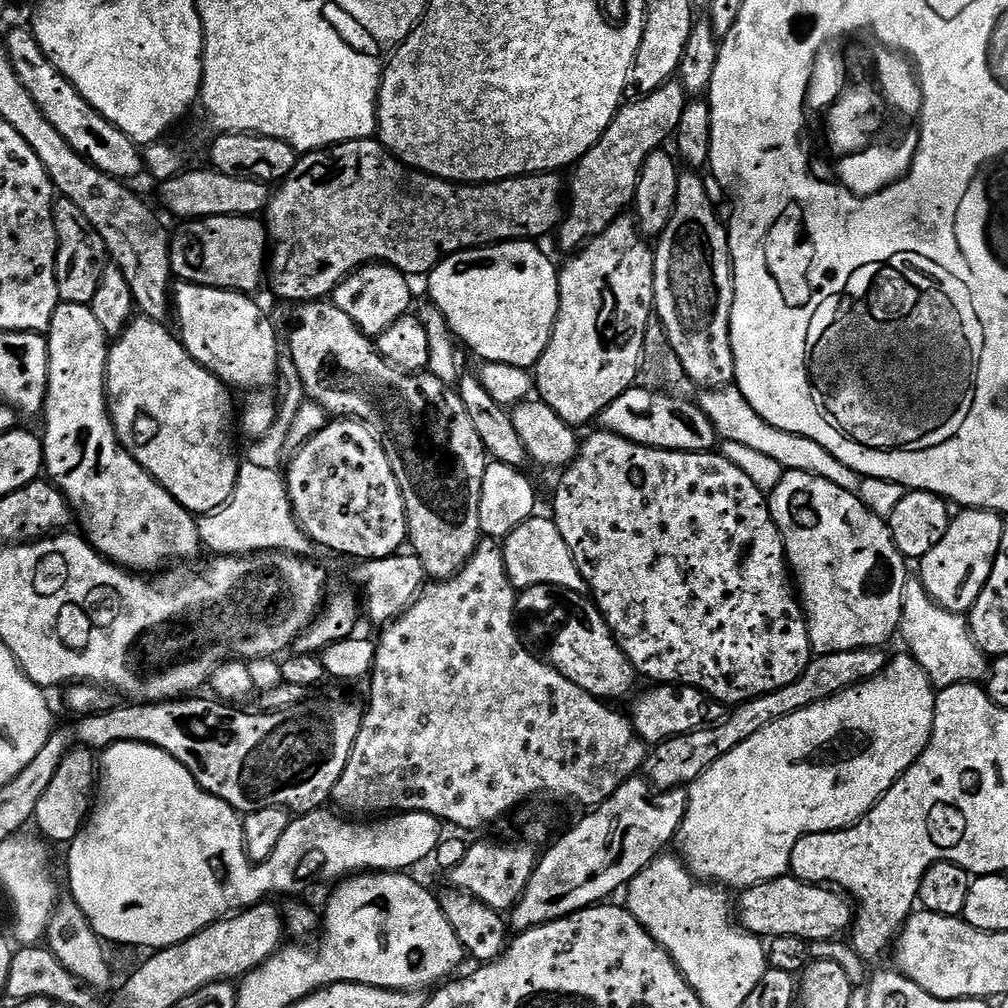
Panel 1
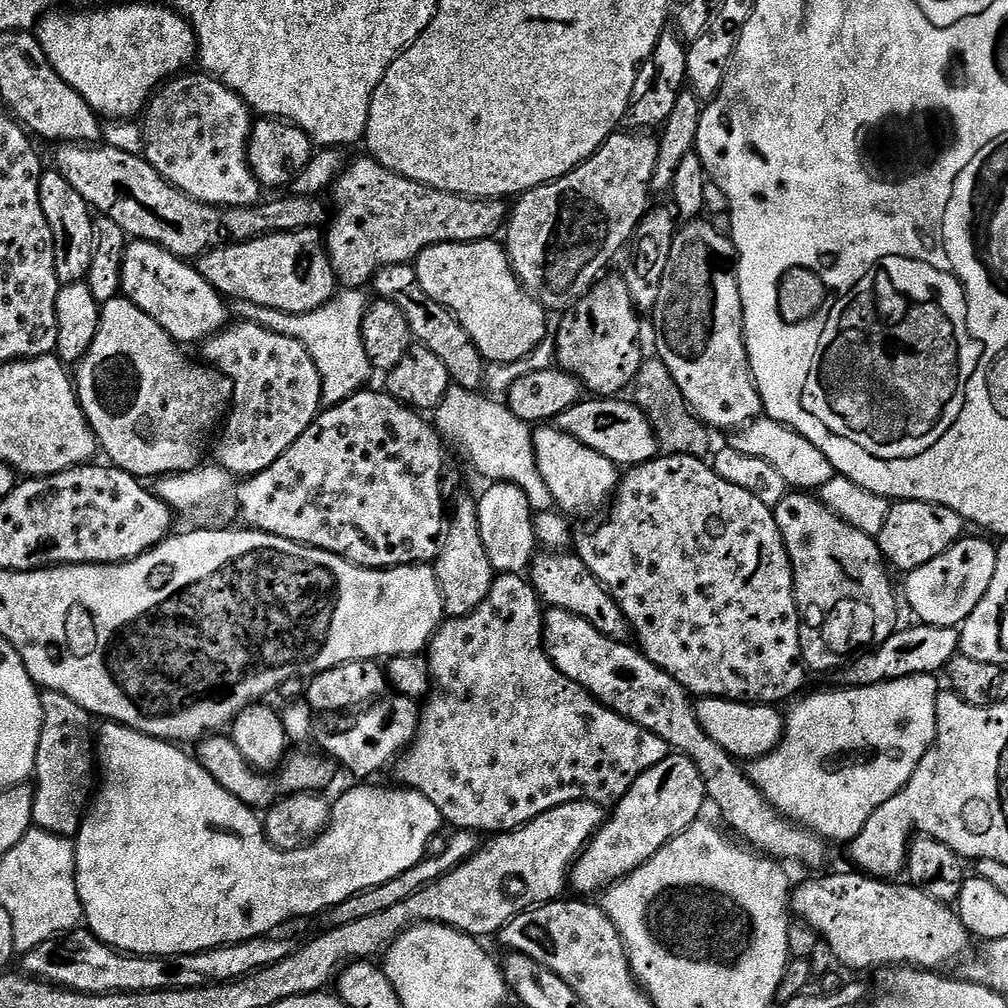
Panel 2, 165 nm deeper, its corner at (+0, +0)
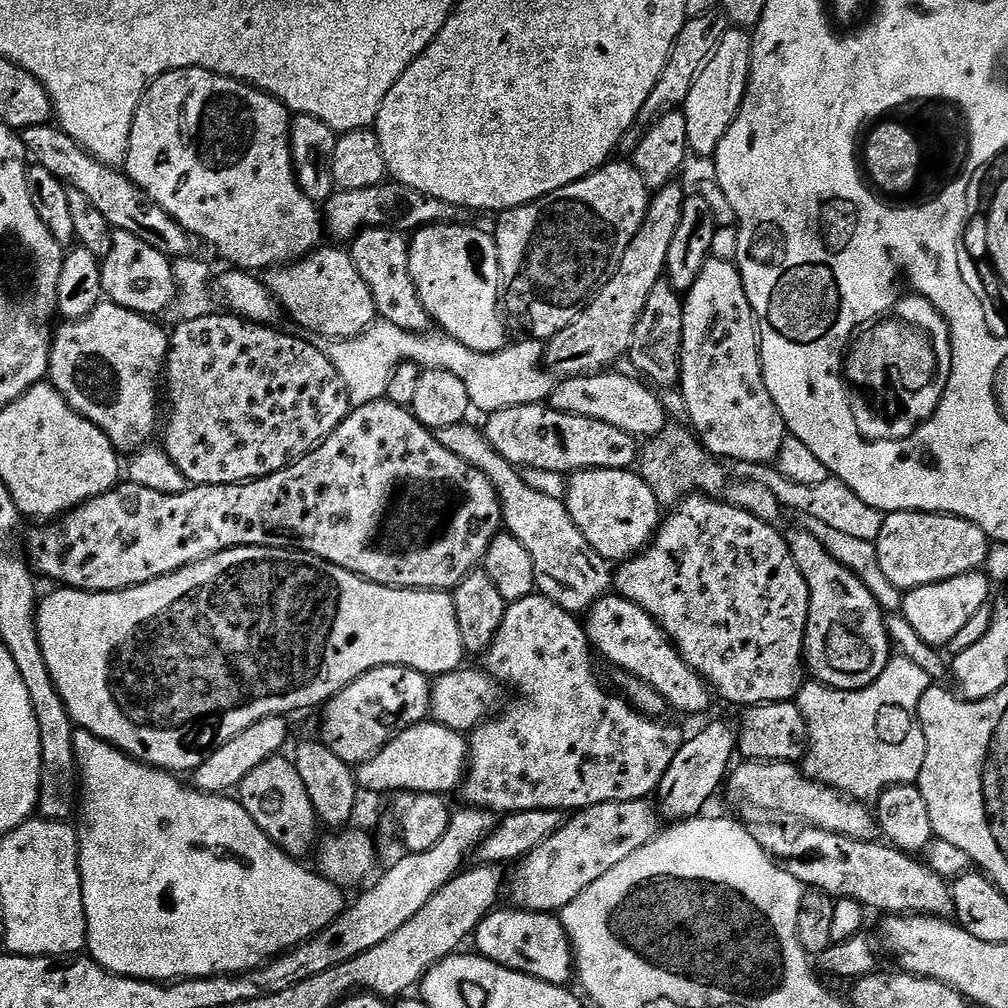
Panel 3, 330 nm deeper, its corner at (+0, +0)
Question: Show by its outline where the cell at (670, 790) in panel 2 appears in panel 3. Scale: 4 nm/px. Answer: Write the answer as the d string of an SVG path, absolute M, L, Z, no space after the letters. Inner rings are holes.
M716 720L713 724L706 725L697 736L689 735L678 750L678 754L674 754L674 762L670 762L670 770L666 770L666 774L660 783L658 789L658 797L660 796L660 800L658 799L658 811L661 817L668 819L669 816L669 821L672 822L683 822L699 817L701 813L703 813L700 811L707 806L708 799L710 799L719 788L721 791L722 785L729 775L730 765L733 763L732 755L735 757L737 752L737 729L733 727L733 725L731 728L724 720Z

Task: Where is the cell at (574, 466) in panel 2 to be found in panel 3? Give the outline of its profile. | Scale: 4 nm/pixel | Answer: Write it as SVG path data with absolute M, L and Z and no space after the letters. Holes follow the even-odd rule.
M583 468L581 472L571 473L567 477L567 482L566 503L570 518L576 523L586 542L590 542L592 549L601 558L609 562L631 560L651 544L656 529L662 523L662 505L654 498L654 490L650 490L650 486L646 486L646 482L635 471L627 468L622 470Z

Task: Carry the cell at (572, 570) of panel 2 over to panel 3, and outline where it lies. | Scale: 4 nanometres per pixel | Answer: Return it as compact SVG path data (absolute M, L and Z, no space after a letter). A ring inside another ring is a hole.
M619 594L599 596L586 613L583 621L588 643L613 664L613 669L628 672L642 682L654 686L658 694L668 704L669 709L680 712L704 712L708 703L714 700L708 683L680 657L680 651L668 635L660 628L660 623L642 606L630 602Z

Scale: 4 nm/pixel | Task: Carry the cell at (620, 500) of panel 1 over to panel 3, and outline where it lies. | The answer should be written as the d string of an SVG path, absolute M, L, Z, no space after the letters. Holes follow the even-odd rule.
M693 494L690 496L684 497L679 504L675 505L671 509L672 512L663 517L662 523L659 528L656 529L656 534L652 538L651 544L648 545L644 551L640 552L639 555L633 556L631 560L623 561L615 569L614 572L614 588L619 595L625 596L630 602L634 602L638 606L642 606L642 610L646 610L646 614L650 614L660 623L661 630L664 631L666 635L670 637L672 643L676 645L678 651L680 651L680 657L686 661L697 674L699 674L704 681L708 683L709 689L717 697L720 696L724 700L729 700L732 704L744 704L743 706L755 706L758 704L779 704L781 702L792 702L799 697L800 689L804 687L806 683L806 661L804 658L804 631L808 625L808 607L810 606L810 590L808 589L808 583L806 578L802 578L802 570L798 570L798 566L794 562L794 558L790 554L788 549L787 539L782 535L780 536L779 527L767 524L766 521L760 521L758 517L755 517L754 514L747 512L745 509L739 508L738 506L730 505L725 503L723 499L713 498L711 496L706 496L703 494Z

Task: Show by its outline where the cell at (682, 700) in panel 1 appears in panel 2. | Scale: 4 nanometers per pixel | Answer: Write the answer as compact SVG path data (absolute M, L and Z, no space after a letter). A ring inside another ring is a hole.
M706 696L697 699L694 707L702 730L706 730L706 734L710 734L722 750L740 762L751 762L770 754L784 736L785 713L780 713L781 709L771 704L750 704L742 700L720 700L716 696Z

